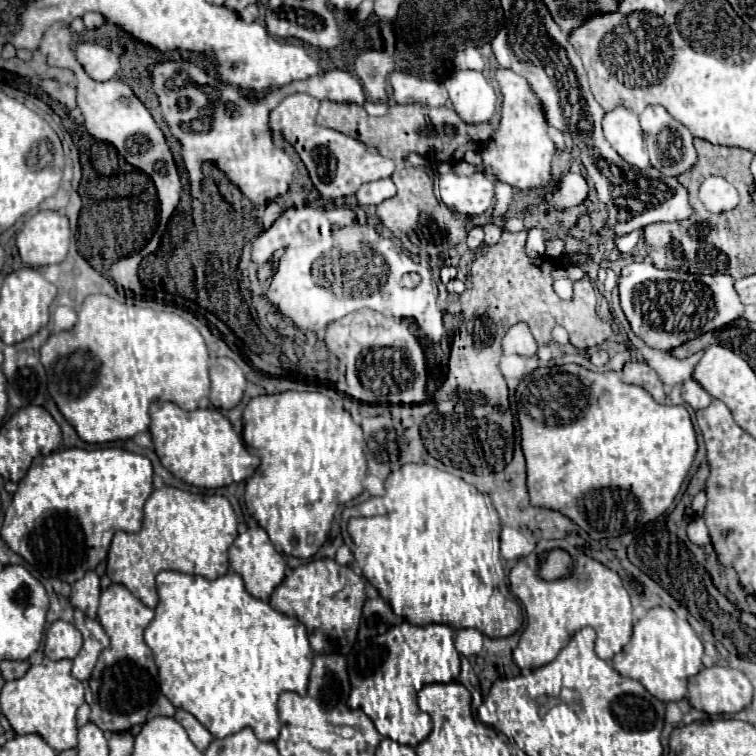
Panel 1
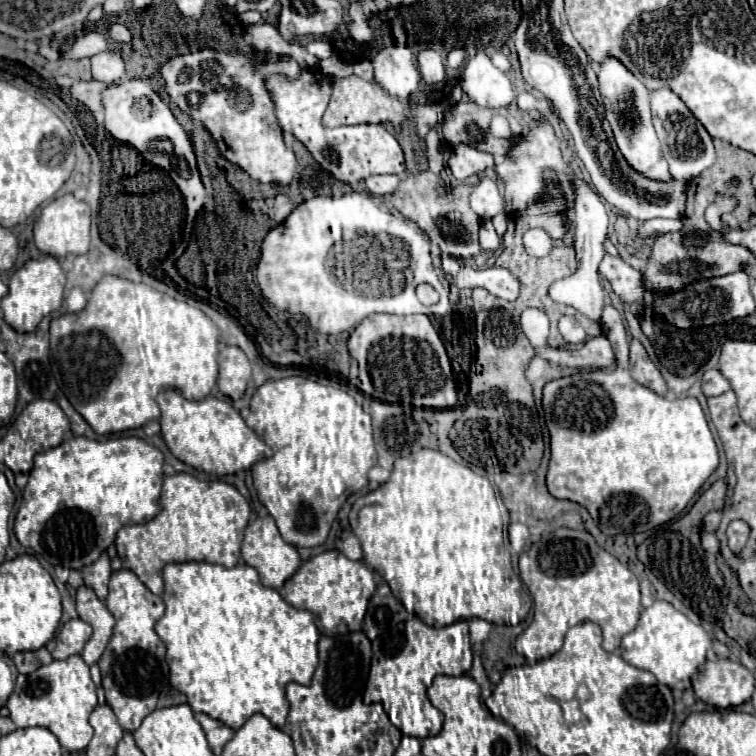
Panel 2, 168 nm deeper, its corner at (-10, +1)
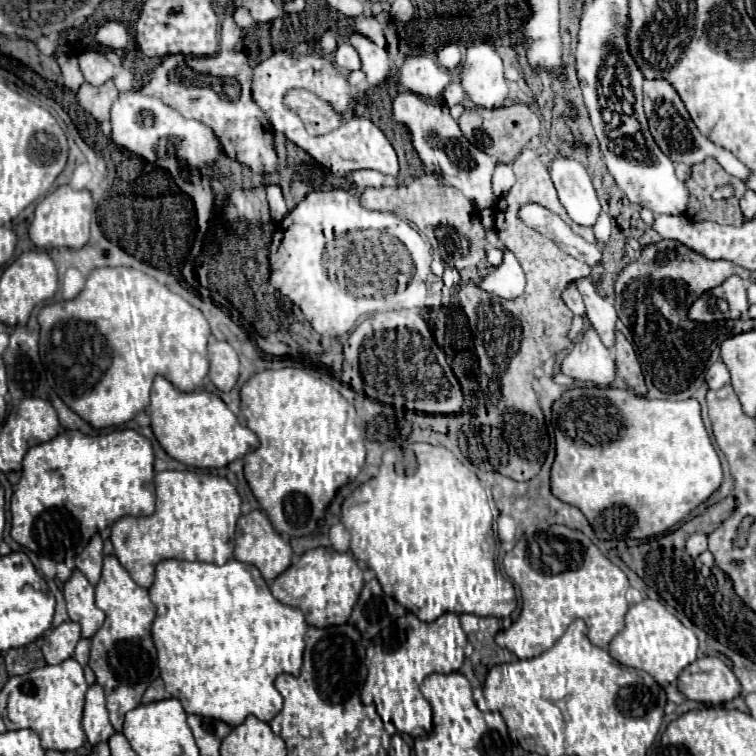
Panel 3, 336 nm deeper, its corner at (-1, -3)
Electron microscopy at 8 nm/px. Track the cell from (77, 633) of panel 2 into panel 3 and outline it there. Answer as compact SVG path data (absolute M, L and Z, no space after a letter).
M66 621L60 627L52 629L42 639L42 653L46 663L56 665L64 659L70 659L74 655L76 643L80 641L80 625L74 621Z

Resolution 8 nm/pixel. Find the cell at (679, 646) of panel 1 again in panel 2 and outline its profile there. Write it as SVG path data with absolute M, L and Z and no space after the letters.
M653 601L651 607L641 611L637 627L623 637L619 655L633 667L651 671L659 683L677 691L685 691L691 687L691 675L697 671L701 663L705 663L709 647L711 647L711 637L701 625L689 621L671 603Z

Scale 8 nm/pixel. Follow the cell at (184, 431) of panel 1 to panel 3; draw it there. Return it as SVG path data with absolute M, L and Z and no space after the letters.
M156 377L152 385L152 401L148 407L152 431L162 449L176 461L196 469L220 469L246 453L258 449L258 437L248 427L242 427L226 403L208 391L182 393L164 377Z

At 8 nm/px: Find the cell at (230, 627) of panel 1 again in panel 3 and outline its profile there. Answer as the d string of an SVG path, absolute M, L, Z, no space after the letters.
M236 559L222 567L200 561L162 561L156 565L150 599L158 609L152 623L152 639L158 651L160 677L166 691L182 703L184 711L224 721L230 727L240 725L248 715L266 723L272 721L282 709L282 695L276 691L274 679L282 673L296 677L302 667L304 635L308 631L302 611L274 599L258 569Z

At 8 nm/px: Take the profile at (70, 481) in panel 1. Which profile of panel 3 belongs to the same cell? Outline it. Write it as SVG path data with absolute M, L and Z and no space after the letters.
M132 429L96 437L64 431L52 441L36 445L22 461L22 477L10 501L12 539L38 557L50 557L72 567L74 557L96 533L122 517L154 513L152 465L150 441Z

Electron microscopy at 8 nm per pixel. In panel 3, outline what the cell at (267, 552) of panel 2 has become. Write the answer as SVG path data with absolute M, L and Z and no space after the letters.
M250 511L248 515L242 515L238 519L238 525L236 525L234 559L242 561L242 563L248 563L248 565L254 565L266 581L272 581L274 577L278 577L280 573L284 573L290 567L292 547L284 537L274 533L268 517L262 511Z

